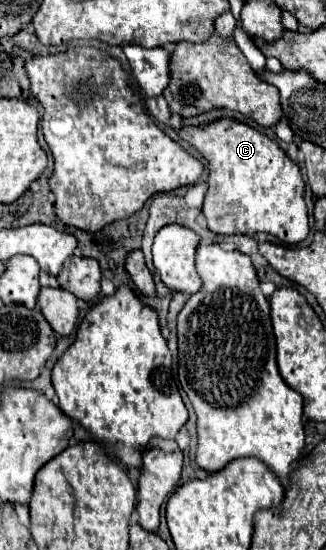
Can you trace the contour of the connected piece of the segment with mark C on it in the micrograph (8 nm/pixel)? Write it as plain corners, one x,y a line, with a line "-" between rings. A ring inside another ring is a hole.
221,116
205,126
183,126
179,136
195,146
209,164
203,214
215,234
267,232
287,244
303,242
309,234
309,214
303,200
305,184
299,166
275,140
235,118

